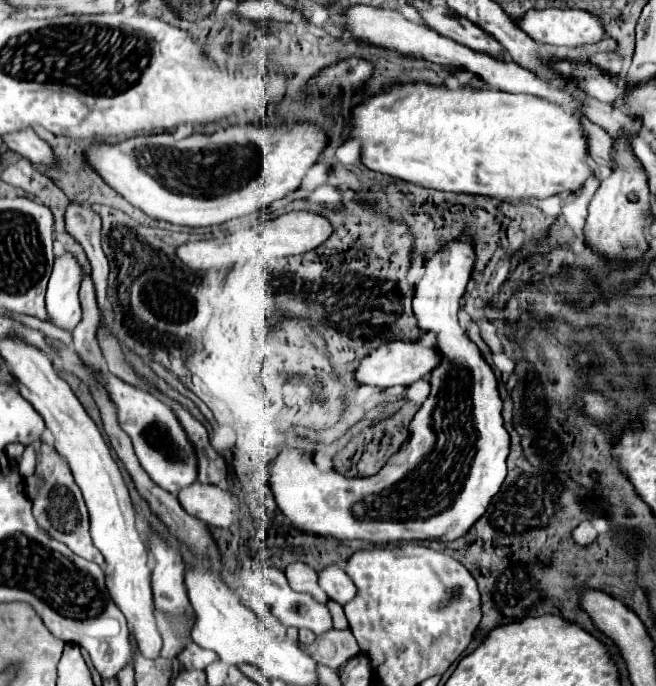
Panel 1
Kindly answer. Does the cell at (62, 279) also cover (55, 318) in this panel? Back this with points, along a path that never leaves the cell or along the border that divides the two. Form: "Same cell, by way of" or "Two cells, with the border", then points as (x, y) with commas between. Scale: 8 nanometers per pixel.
Same cell, by way of (56, 298)

